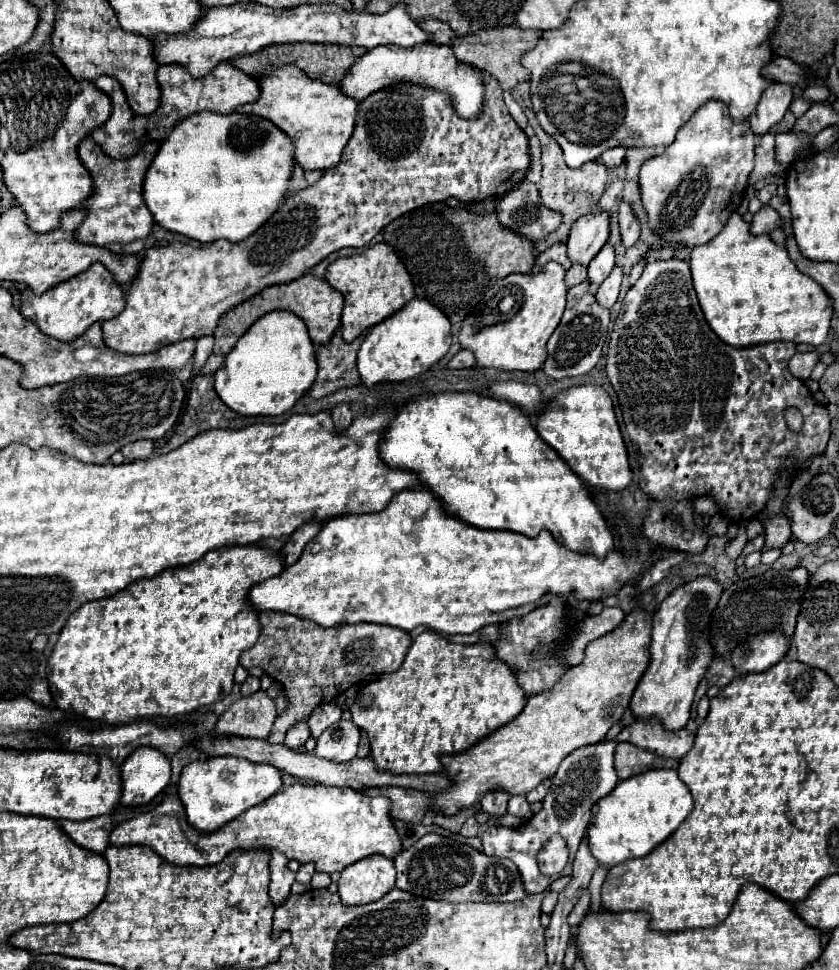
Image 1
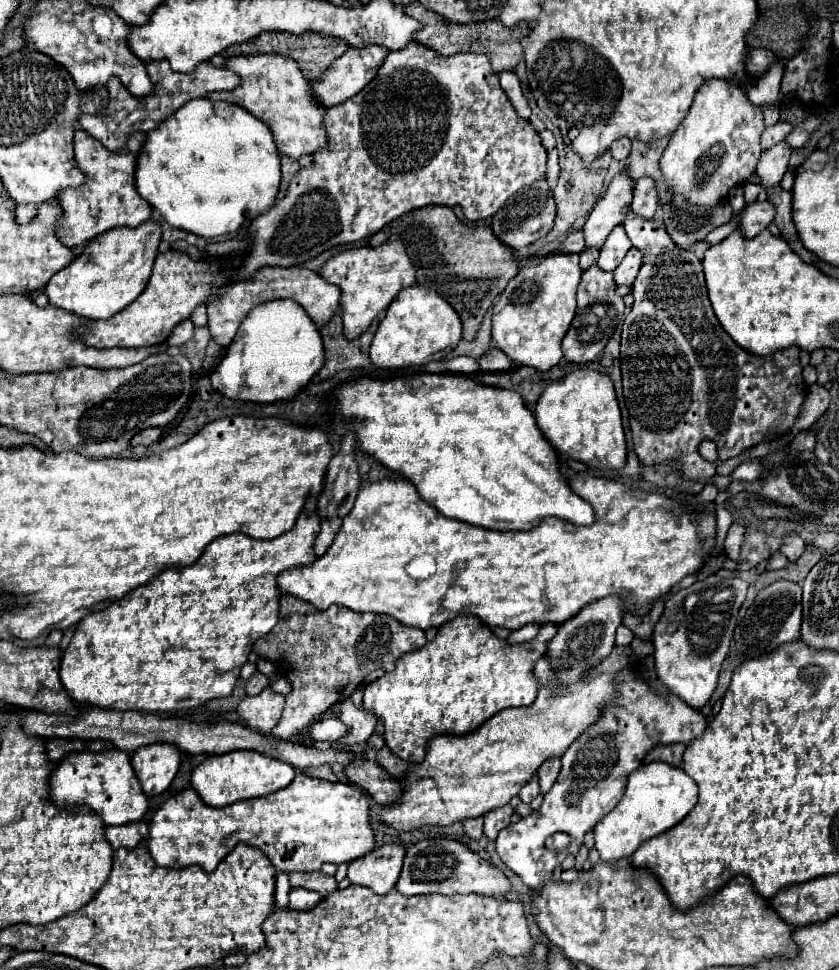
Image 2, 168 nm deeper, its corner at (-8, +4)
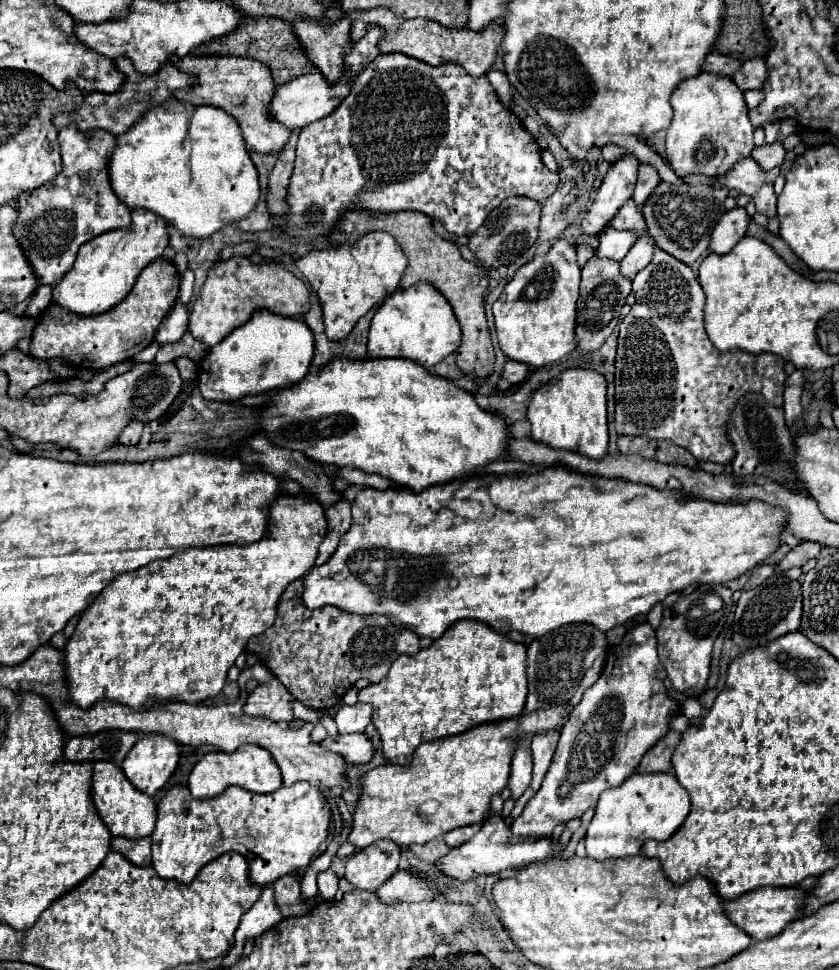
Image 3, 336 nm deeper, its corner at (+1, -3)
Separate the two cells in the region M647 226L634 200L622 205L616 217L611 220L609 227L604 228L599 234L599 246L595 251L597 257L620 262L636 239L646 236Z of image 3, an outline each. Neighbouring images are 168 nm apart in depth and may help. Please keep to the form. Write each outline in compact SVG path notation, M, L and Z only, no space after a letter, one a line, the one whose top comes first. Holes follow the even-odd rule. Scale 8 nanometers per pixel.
M628 200L628 203L622 205L620 211L617 212L616 217L611 220L609 227L615 230L623 230L635 233L637 239L646 236L648 233L647 226L639 209L634 200Z
M606 227L599 234L599 246L595 251L597 257L620 262L630 247L636 243L637 237L633 232L615 230L612 227Z

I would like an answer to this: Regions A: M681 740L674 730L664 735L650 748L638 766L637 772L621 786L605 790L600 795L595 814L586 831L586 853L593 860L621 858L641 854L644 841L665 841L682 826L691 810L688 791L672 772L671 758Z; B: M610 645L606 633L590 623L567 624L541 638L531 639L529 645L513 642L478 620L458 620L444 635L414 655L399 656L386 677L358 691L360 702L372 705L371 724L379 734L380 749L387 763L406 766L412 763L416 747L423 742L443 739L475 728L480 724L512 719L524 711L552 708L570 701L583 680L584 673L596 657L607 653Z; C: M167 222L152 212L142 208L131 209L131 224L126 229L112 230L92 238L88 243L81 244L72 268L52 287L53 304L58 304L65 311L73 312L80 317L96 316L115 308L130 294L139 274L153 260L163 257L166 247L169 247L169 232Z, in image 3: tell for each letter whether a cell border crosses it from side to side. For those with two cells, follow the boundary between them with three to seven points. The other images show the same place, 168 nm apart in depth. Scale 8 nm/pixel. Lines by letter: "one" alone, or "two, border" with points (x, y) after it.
A: two, border (637, 772), (654, 772), (671, 772)
B: two, border (527, 645), (525, 670), (527, 691), (523, 707), (525, 710)
C: one

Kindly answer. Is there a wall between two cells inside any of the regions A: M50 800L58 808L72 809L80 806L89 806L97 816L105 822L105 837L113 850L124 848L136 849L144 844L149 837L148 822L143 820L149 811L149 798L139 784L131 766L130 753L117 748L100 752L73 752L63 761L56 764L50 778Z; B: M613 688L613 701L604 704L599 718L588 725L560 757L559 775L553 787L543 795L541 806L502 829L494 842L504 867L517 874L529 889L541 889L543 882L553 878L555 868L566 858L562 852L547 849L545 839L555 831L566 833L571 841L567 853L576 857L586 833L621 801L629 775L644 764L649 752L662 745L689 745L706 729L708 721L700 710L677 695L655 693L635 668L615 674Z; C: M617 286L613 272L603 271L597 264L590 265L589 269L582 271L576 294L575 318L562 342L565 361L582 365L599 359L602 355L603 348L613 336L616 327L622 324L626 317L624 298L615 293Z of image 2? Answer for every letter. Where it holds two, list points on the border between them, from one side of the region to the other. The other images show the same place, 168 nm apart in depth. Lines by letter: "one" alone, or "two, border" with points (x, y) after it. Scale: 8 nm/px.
A: two, border (142, 820), (124, 824), (106, 826)
B: one
C: one

